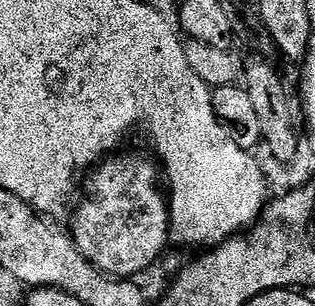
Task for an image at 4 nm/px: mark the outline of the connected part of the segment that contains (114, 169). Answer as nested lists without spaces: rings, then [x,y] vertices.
[[[126,155],[123,159],[111,158],[101,165],[93,168],[92,174],[89,176],[90,179],[90,196],[86,199],[86,204],[82,207],[82,212],[78,215],[78,235],[76,234],[76,242],[80,253],[84,253],[84,257],[91,263],[96,269],[100,269],[106,275],[110,275],[113,279],[120,279],[123,281],[133,280],[134,275],[142,275],[162,254],[166,251],[166,246],[169,245],[170,239],[172,240],[172,220],[170,217],[170,205],[168,202],[168,195],[162,192],[162,183],[158,180],[158,167],[159,164],[155,162],[153,158],[145,159],[142,155]]]

